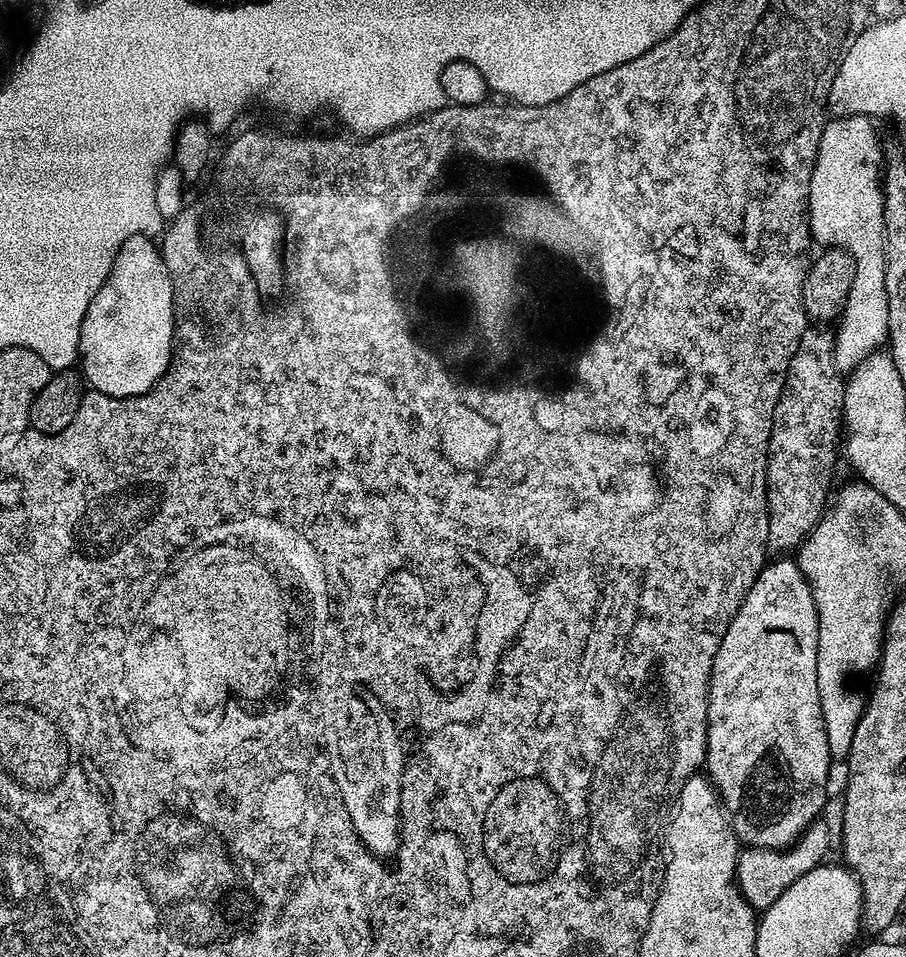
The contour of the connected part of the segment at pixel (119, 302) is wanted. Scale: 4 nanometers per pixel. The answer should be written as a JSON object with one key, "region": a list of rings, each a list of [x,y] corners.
{"region":[[[135,236],[122,245],[80,331],[78,368],[87,387],[114,398],[152,391],[174,364],[176,291],[164,253],[154,241],[152,236]]]}

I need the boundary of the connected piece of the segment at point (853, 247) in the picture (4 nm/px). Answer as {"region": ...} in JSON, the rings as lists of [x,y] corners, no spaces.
{"region":[[[841,116],[839,118],[832,118],[825,123],[821,133],[820,133],[820,145],[818,146],[818,154],[816,155],[816,161],[814,162],[814,166],[812,167],[812,177],[810,178],[810,182],[808,183],[808,203],[806,205],[806,215],[808,218],[808,230],[809,233],[815,241],[817,245],[822,244],[821,246],[831,246],[833,249],[844,249],[852,256],[854,260],[854,266],[856,267],[856,273],[854,274],[853,285],[850,286],[850,292],[848,296],[847,303],[844,305],[843,313],[839,317],[838,325],[840,324],[840,329],[834,332],[834,341],[835,344],[833,346],[833,358],[835,360],[835,365],[839,369],[841,373],[848,374],[851,373],[859,364],[863,364],[865,360],[868,359],[869,356],[873,355],[877,350],[883,349],[880,347],[885,347],[886,341],[888,339],[888,307],[886,306],[886,266],[884,265],[884,201],[882,199],[882,150],[878,145],[878,140],[876,144],[876,134],[872,130],[873,121],[866,116]]]}

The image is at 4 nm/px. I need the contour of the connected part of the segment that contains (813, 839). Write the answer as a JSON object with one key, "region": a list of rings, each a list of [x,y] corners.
{"region":[[[823,820],[812,823],[795,843],[785,849],[745,847],[739,851],[736,863],[736,878],[740,892],[753,909],[766,909],[798,878],[823,863],[829,848],[830,828]]]}

